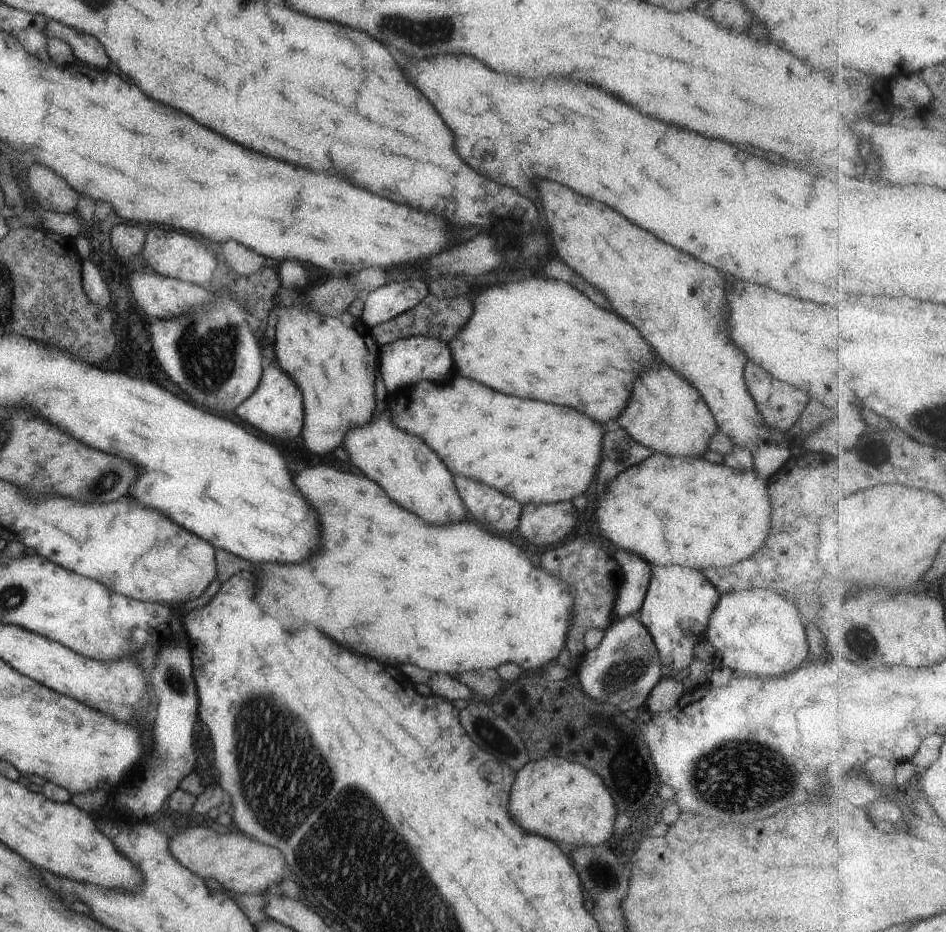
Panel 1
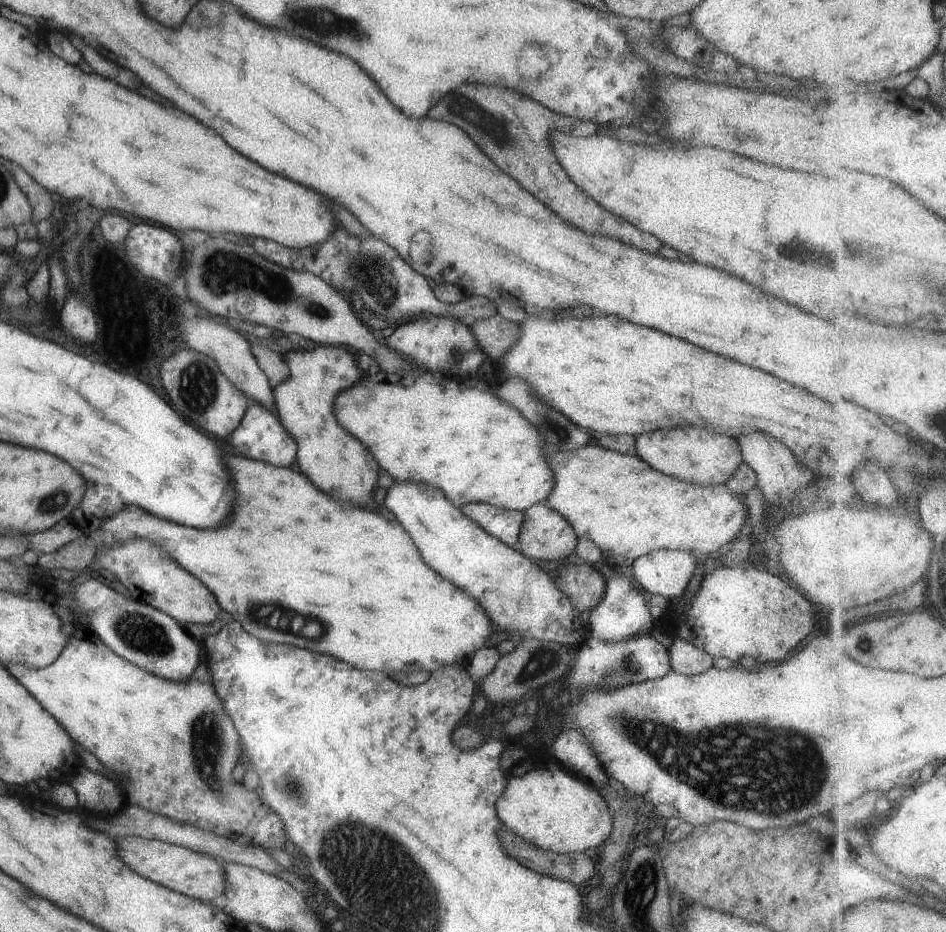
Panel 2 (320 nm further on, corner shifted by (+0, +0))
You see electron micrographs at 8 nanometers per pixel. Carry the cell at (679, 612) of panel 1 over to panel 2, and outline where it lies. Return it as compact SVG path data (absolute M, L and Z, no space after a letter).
M657 550L634 560L631 576L646 596L658 594L672 602L684 594L697 561L689 552Z

